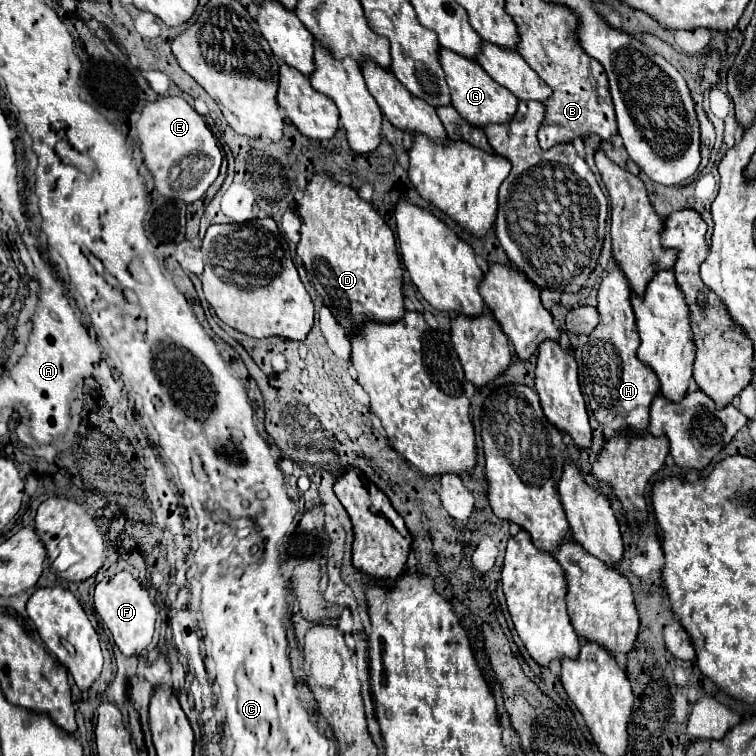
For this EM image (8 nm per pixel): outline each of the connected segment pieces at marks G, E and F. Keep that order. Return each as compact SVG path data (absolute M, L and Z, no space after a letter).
M441 48L439 52L439 60L447 74L447 84L451 90L451 104L463 116L463 120L467 120L473 126L485 128L487 124L505 124L507 120L515 116L515 108L519 100L507 88L491 80L491 76L477 62L467 60L445 48Z
M159 96L151 104L145 104L137 122L137 136L145 164L161 196L179 198L183 202L195 202L205 196L219 174L223 156L205 120L181 96Z
M119 572L115 576L105 576L95 586L95 612L103 618L105 626L109 628L115 644L125 656L139 654L143 648L149 646L153 632L155 632L155 620L157 610L149 598L149 592L139 584L137 578L133 578L129 572Z

